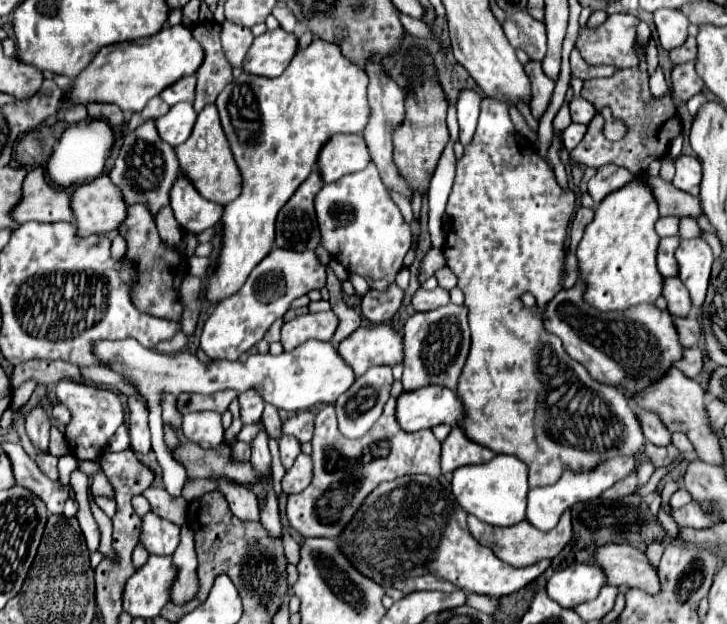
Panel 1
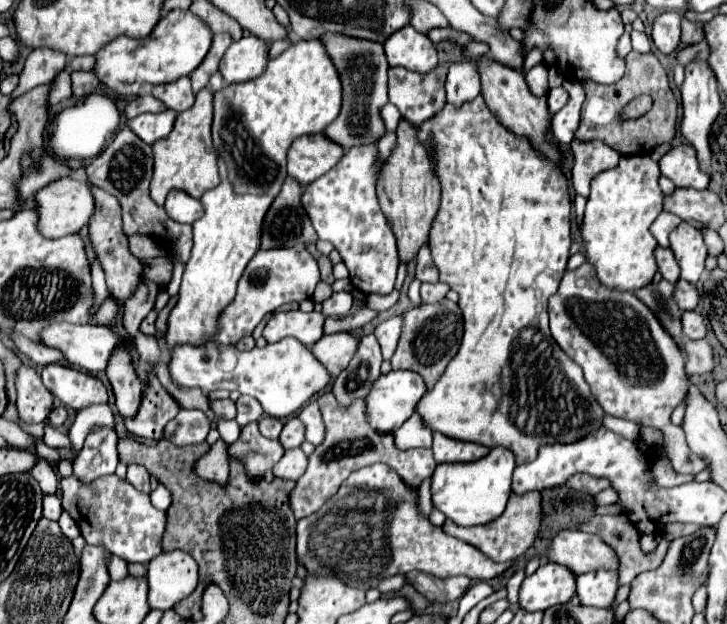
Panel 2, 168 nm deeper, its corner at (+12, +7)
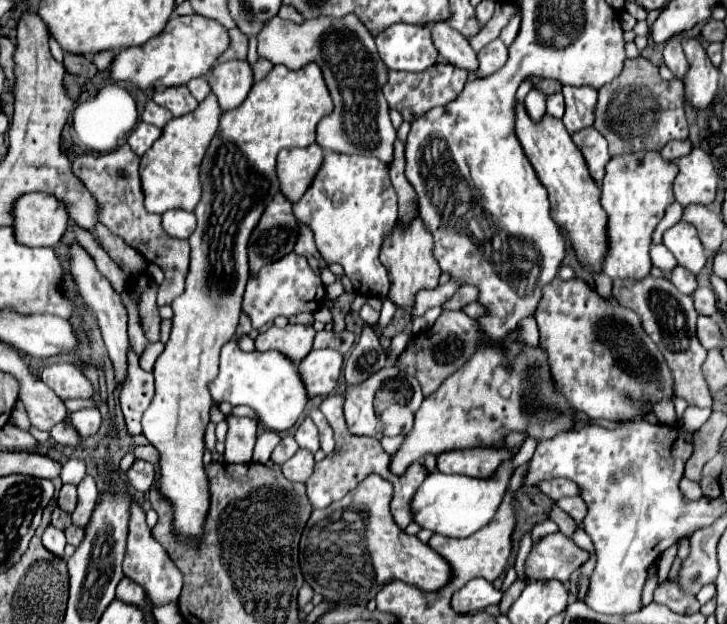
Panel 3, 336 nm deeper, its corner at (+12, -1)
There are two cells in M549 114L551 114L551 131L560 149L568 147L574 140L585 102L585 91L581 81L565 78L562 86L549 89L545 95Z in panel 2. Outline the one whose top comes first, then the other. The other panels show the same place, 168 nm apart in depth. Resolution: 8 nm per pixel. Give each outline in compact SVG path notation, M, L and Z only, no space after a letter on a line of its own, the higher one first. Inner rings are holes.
M565 78L562 86L569 91L570 102L563 109L551 116L551 131L560 149L568 147L574 140L581 118L581 110L585 102L585 91L581 81Z
M559 86L554 89L549 89L549 93L545 95L547 99L549 114L554 116L560 109L565 107L565 104L570 102L569 91L564 89L564 86Z

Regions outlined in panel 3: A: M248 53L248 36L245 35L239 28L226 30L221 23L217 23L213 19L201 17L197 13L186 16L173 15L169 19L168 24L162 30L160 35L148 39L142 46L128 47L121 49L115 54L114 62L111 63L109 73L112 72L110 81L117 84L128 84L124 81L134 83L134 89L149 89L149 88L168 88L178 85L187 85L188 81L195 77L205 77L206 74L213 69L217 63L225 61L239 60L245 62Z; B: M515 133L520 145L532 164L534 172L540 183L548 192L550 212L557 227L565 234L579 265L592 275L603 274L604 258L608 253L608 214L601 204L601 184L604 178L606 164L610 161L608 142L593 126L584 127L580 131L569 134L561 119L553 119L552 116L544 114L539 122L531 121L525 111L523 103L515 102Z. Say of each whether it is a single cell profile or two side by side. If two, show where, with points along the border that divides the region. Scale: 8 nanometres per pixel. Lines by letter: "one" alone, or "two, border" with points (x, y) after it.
A: two, border (229, 30), (230, 44), (216, 59), (217, 62)
B: two, border (571, 134), (571, 139), (581, 152), (589, 174), (599, 185)

